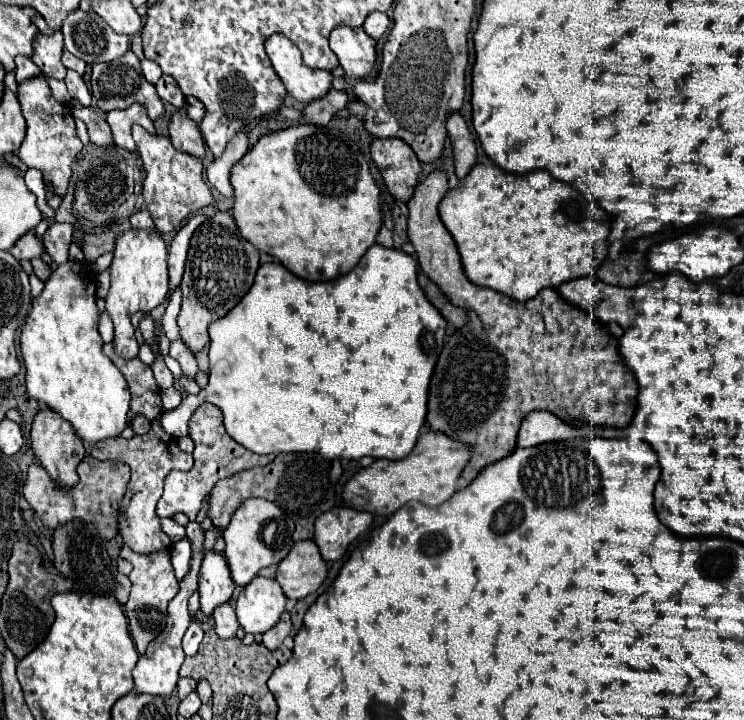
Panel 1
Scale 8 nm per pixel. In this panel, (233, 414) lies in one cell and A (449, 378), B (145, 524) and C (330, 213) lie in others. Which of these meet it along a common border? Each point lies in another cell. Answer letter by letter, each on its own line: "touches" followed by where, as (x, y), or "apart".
A: touches (431, 380)
B: touches (166, 429)
C: touches (322, 280)

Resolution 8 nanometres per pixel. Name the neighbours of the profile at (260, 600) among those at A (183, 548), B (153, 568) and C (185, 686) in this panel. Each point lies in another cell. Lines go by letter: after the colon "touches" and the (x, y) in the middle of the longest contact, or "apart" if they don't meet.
A: apart
B: apart
C: apart

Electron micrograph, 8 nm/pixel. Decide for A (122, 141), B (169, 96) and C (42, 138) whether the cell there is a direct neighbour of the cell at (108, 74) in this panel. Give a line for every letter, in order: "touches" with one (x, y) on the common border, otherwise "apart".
A: touches (130, 106)
B: touches (158, 94)
C: apart

